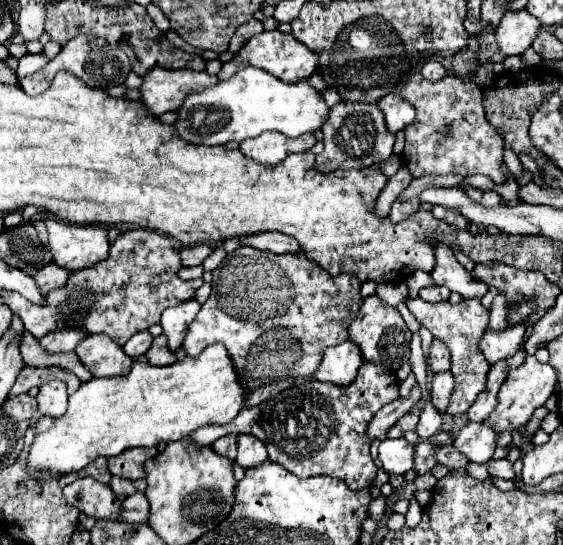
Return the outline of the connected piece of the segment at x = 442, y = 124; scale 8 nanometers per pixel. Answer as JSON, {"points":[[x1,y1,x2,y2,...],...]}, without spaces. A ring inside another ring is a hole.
{"points":[[414,74,402,88,402,98,416,108,416,120,404,130,406,148,402,152,402,160,414,178,428,174,486,174,500,184,504,178,500,172,504,140,484,116,480,86,474,82,466,84,456,76,444,76,438,82,428,82,422,74]]}

